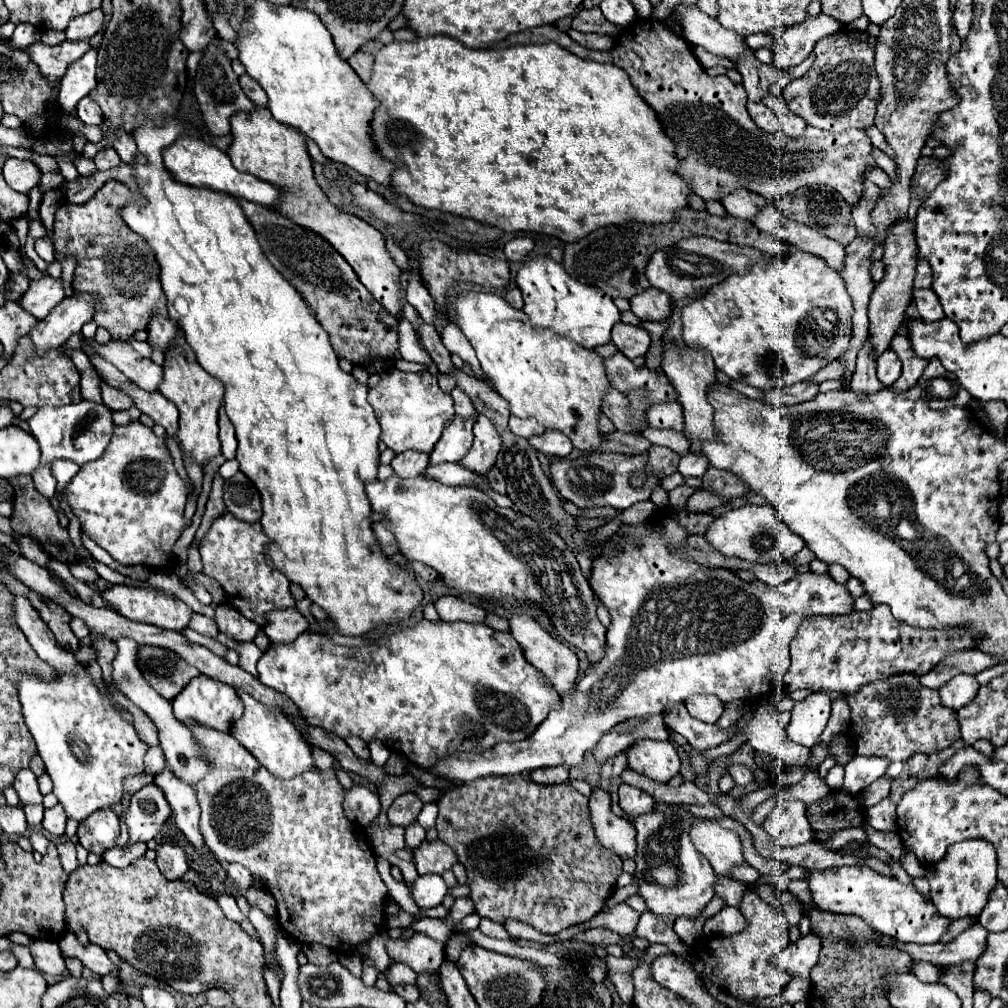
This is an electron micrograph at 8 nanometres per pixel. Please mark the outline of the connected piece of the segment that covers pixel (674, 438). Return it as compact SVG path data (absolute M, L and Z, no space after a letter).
M648 428L644 430L644 438L650 440L650 444L658 444L658 446L666 446L672 448L674 452L678 452L680 456L686 454L690 450L690 444L686 440L686 436L682 432L676 430L658 430L658 428Z

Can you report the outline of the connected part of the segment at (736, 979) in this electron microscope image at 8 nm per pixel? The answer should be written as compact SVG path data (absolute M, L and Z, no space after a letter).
M746 890L740 902L740 912L746 918L746 928L738 934L724 936L724 938L710 938L704 940L698 948L698 958L704 962L704 976L718 986L720 990L726 990L734 998L740 1000L754 1000L754 998L768 998L778 996L782 988L792 980L792 976L772 966L772 956L780 952L788 942L788 922L782 912L782 908L774 908L766 904L756 892Z

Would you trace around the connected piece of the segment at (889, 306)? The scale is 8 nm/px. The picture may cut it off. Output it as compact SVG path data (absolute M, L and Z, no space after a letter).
M900 222L896 224L896 228L892 228L892 232L888 232L888 240L884 242L884 264L886 264L886 274L884 278L876 284L876 292L872 294L870 300L870 310L868 310L868 318L870 318L870 334L868 334L868 344L872 344L872 358L878 358L882 352L886 352L892 344L892 338L896 336L898 328L904 322L904 312L910 306L912 300L912 280L916 274L916 240L912 234L912 222Z

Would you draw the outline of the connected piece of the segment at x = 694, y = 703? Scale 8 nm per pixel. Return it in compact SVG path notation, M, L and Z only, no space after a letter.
M694 694L694 696L686 698L684 704L694 718L698 718L702 722L708 722L708 724L718 722L722 712L724 712L722 700L714 694Z

